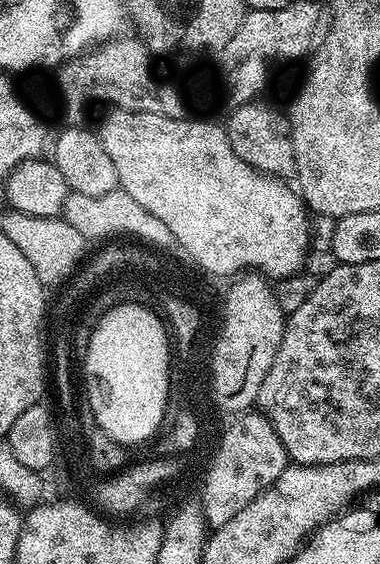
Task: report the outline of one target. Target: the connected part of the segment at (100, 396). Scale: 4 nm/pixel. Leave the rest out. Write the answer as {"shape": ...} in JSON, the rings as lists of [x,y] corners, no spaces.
{"shape":[[[126,302],[116,305],[112,309],[105,311],[94,326],[92,334],[88,338],[87,349],[84,350],[82,354],[82,362],[88,366],[90,402],[96,405],[97,420],[104,422],[104,426],[113,430],[119,438],[124,438],[125,440],[145,438],[146,432],[152,431],[156,422],[163,422],[164,410],[167,408],[166,375],[164,376],[164,370],[168,366],[168,346],[170,350],[170,334],[166,329],[166,323],[156,310],[149,305],[140,305],[134,302]]]}

